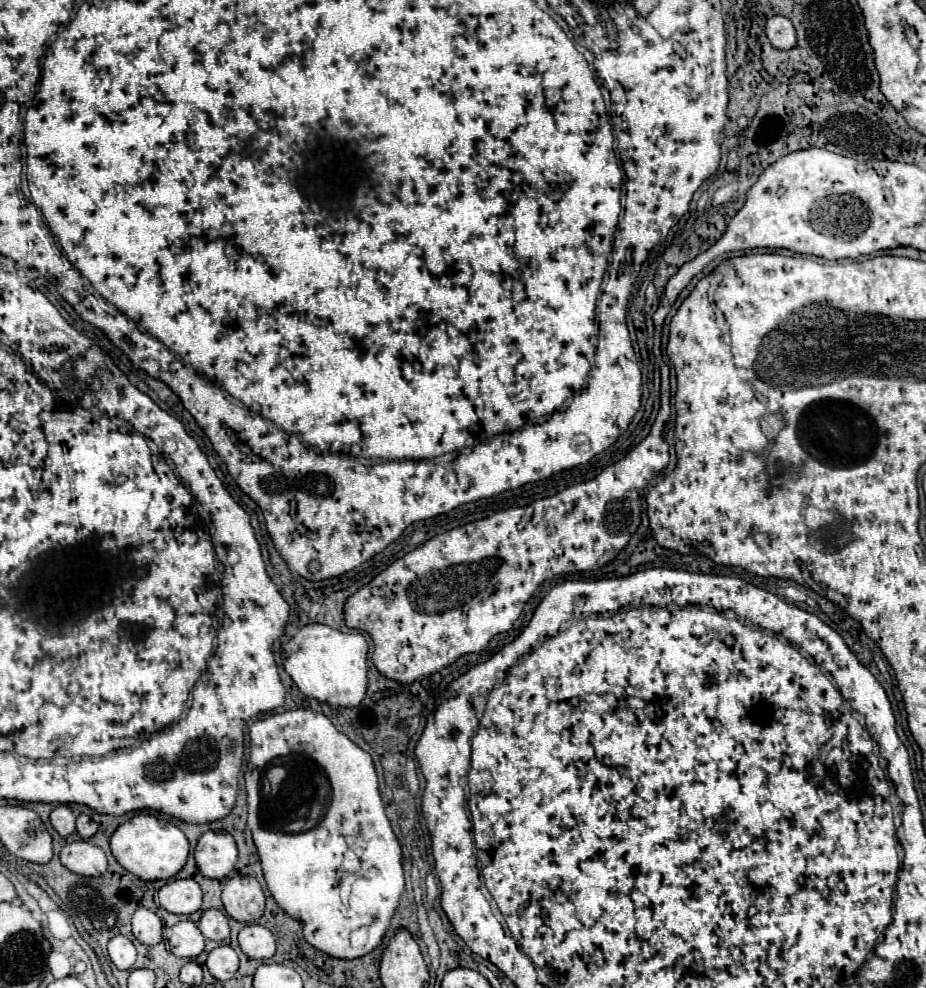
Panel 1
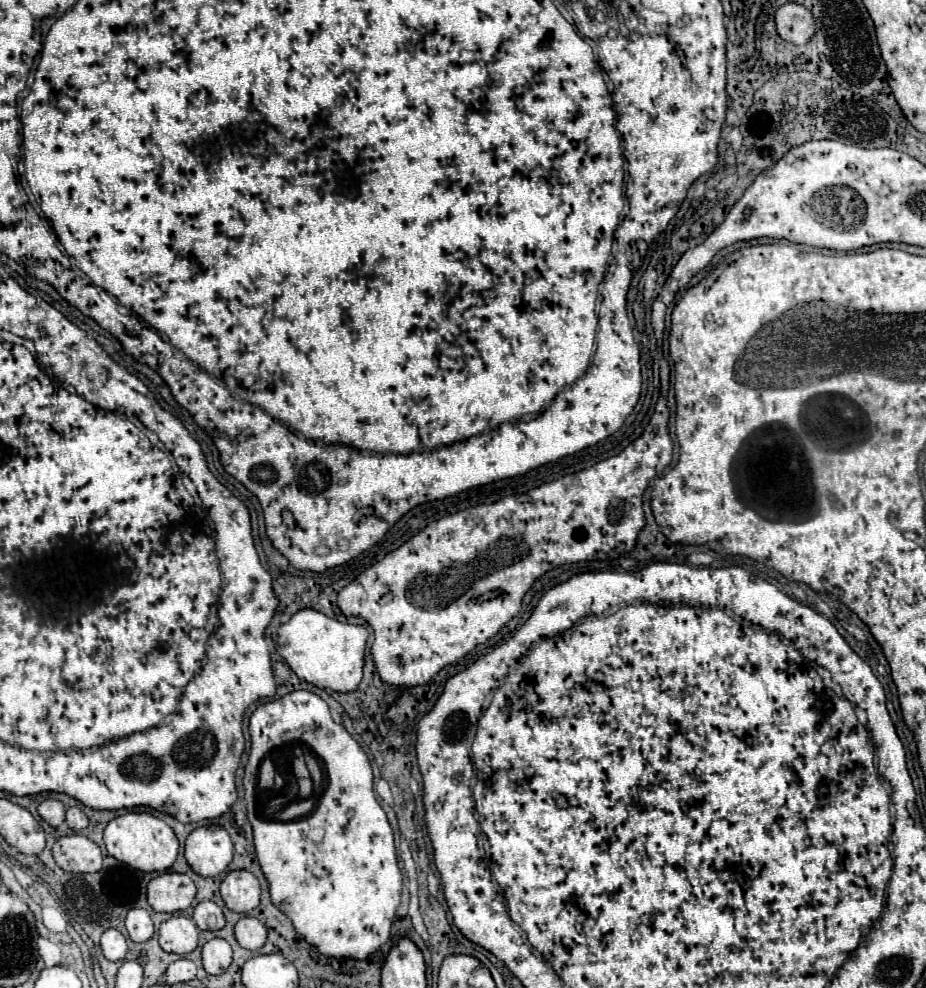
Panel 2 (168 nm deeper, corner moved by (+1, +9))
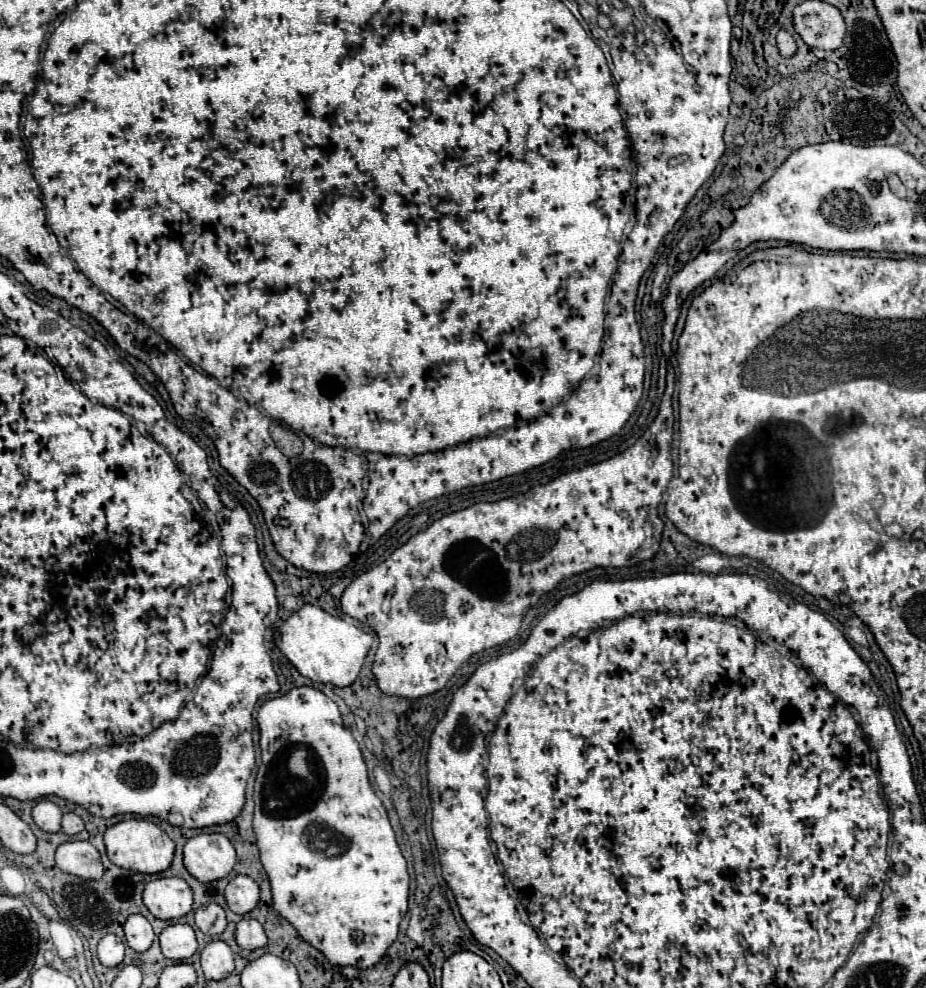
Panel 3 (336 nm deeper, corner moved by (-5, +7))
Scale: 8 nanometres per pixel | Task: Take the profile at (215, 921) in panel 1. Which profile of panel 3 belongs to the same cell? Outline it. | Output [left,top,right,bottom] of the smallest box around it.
[194,904,226,936]

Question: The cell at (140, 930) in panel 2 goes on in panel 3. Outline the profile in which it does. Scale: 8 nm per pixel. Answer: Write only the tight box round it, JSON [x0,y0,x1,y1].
[124,914,154,952]

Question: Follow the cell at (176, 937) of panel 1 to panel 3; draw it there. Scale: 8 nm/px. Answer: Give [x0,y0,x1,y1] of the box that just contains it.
[160,924,198,960]

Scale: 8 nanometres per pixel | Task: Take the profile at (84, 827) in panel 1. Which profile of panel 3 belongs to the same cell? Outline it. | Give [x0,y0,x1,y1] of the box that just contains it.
[62,812,84,836]

